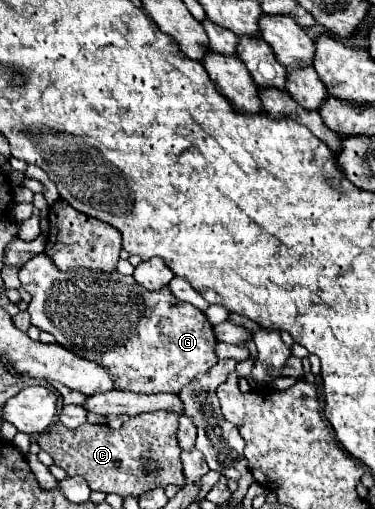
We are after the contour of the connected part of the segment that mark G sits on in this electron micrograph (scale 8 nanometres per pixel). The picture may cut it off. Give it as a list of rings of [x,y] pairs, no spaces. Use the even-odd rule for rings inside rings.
[[[44,253],[36,255],[24,269],[20,269],[22,287],[30,295],[28,313],[30,323],[40,331],[46,331],[56,337],[58,345],[68,351],[104,365],[114,377],[120,391],[132,393],[178,393],[186,383],[190,383],[198,373],[208,371],[216,365],[216,337],[212,325],[200,309],[178,301],[168,287],[158,291],[148,291],[140,287],[134,277],[126,277],[118,271],[100,271],[100,269],[70,269],[60,271],[52,265],[52,259]]]

